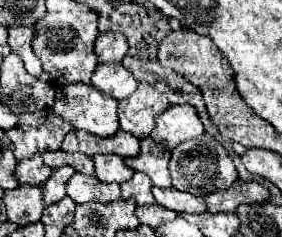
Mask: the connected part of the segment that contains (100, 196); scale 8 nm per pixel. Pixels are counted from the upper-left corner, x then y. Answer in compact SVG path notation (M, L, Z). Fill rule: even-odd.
M82 173L72 175L72 179L66 185L66 191L74 199L74 203L88 203L88 201L110 203L120 197L118 183L102 183L98 177Z

